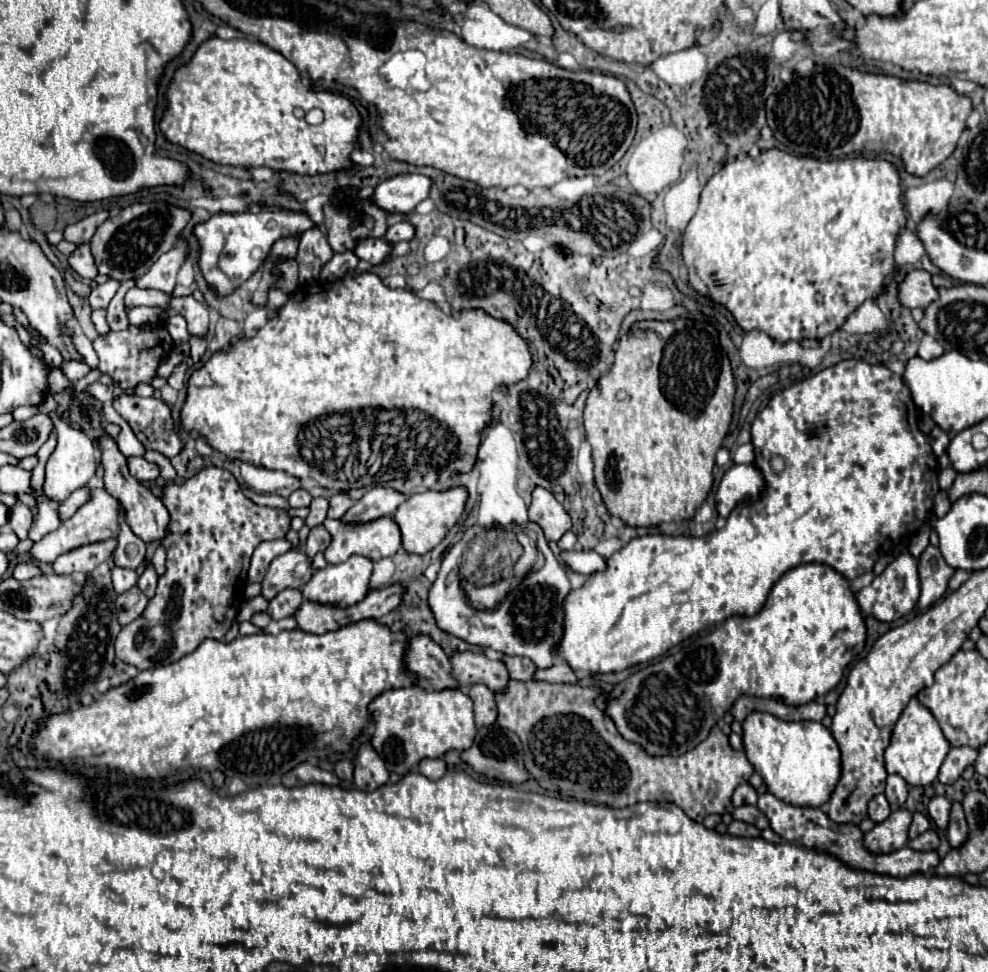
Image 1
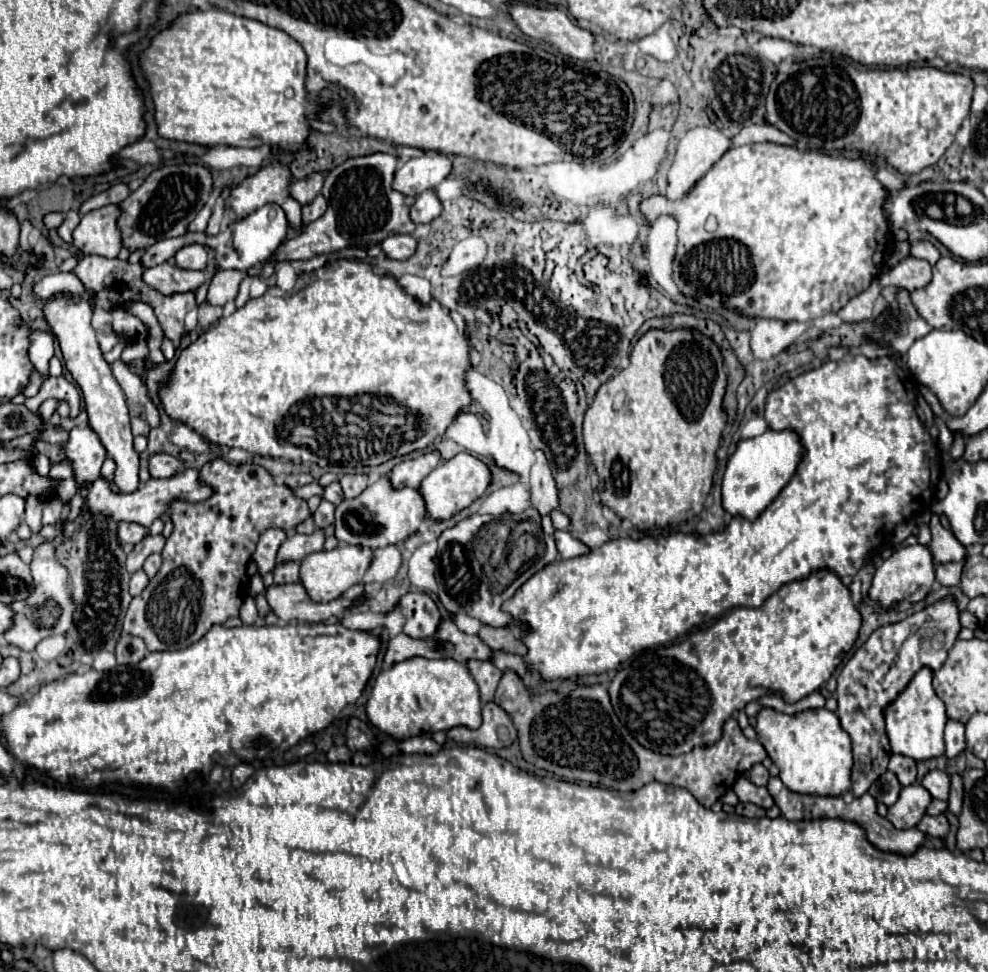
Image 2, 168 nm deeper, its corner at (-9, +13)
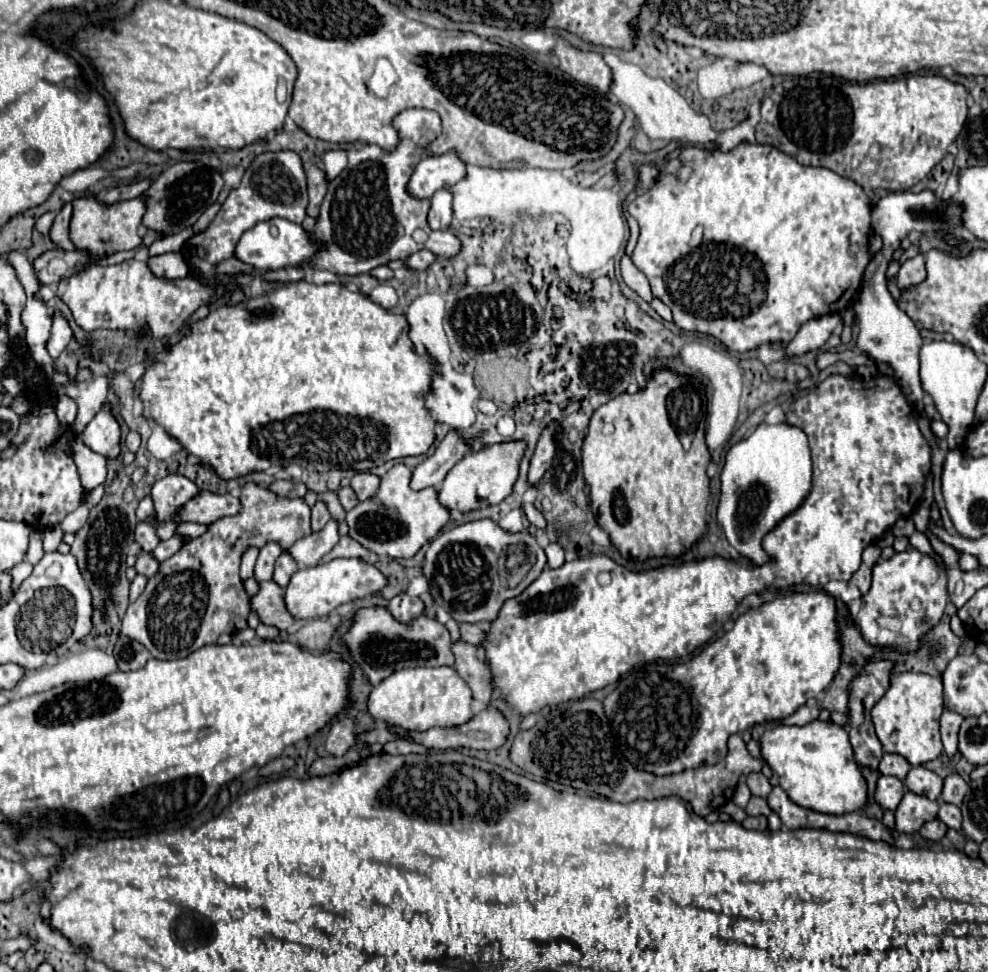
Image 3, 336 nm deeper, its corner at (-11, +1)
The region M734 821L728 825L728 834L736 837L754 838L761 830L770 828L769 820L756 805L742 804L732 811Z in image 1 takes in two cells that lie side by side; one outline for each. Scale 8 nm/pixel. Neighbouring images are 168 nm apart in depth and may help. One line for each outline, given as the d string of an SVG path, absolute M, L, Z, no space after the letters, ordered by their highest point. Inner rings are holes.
M742 804L739 807L734 807L732 816L734 817L734 820L754 825L760 832L765 828L770 828L769 820L756 805Z
M734 820L728 825L728 834L736 837L754 838L760 836L760 831L750 823L744 823L739 820Z

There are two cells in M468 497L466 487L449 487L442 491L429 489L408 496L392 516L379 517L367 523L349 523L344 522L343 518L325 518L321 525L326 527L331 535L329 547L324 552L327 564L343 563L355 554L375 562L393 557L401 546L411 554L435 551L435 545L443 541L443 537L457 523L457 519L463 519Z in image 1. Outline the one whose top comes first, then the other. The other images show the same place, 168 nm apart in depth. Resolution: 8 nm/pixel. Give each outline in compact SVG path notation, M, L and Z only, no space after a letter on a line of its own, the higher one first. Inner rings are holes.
M449 487L442 491L434 489L424 490L408 496L408 499L397 507L392 515L402 535L402 547L413 554L426 554L435 551L435 545L443 541L447 531L457 523L457 519L463 519L465 503L469 493L466 487Z
M393 516L379 517L367 523L349 523L344 522L343 518L325 518L325 522L321 525L326 527L331 535L329 547L324 552L327 564L343 563L355 554L375 562L379 559L393 557L402 546L402 535Z

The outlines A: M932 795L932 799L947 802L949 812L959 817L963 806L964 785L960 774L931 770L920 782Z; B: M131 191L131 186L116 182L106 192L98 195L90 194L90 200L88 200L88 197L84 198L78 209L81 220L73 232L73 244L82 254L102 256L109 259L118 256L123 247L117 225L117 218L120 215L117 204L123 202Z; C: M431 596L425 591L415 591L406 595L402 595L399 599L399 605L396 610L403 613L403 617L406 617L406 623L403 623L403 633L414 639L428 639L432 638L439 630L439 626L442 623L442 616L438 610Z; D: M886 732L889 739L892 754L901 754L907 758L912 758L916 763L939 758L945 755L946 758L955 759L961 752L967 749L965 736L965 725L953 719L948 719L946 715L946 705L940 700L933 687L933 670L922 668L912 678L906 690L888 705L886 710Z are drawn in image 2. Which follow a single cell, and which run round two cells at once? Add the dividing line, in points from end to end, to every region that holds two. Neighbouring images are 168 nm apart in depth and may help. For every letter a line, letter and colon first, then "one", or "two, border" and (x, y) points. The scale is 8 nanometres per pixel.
A: two, border (951, 774), (949, 788), (947, 802)
B: two, border (116, 205), (104, 205), (80, 216)
C: one
D: two, border (948, 719), (943, 731), (945, 754)

